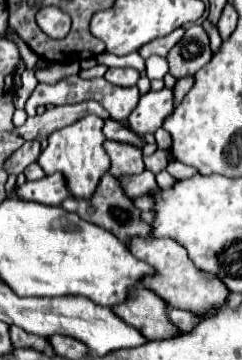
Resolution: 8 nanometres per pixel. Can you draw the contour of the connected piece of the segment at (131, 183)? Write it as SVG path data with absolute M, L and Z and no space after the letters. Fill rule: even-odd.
M145 170L143 174L137 174L137 176L119 178L119 182L123 182L125 192L129 192L129 196L131 196L131 198L147 196L147 194L153 194L155 190L159 190L157 180L155 180L155 174L153 174L153 172L149 172L149 170Z

